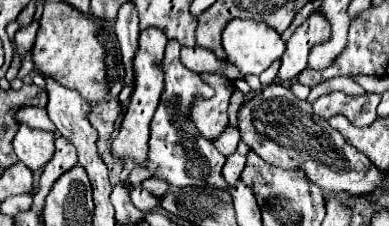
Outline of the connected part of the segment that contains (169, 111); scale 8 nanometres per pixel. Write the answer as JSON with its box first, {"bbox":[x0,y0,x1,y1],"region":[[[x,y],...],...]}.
{"bbox":[147,40,229,188],"region":[[[175,40],[167,42],[165,58],[163,58],[163,70],[165,70],[165,90],[161,94],[161,102],[157,106],[157,112],[151,122],[151,140],[149,140],[149,162],[147,166],[155,172],[155,176],[161,176],[175,188],[185,186],[209,186],[209,188],[229,188],[225,182],[221,168],[225,164],[225,156],[217,152],[209,140],[205,140],[201,134],[197,134],[195,126],[189,120],[189,108],[195,94],[213,96],[213,88],[209,88],[203,80],[199,80],[197,72],[187,70],[179,62],[179,50],[181,46]]]}

